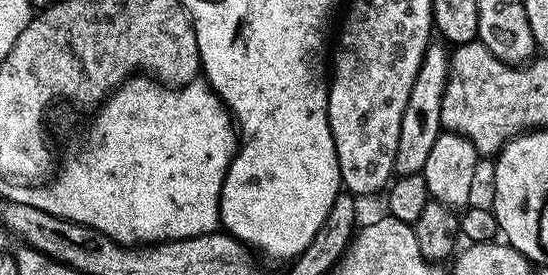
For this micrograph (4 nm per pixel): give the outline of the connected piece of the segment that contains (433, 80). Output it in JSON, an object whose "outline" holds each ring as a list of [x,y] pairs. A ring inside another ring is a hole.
{"outline":[[[443,44],[428,46],[421,68],[417,68],[417,80],[413,80],[413,92],[409,92],[409,104],[405,104],[405,116],[401,116],[401,136],[397,136],[395,174],[422,174],[425,159],[433,149],[433,143],[443,130],[441,124],[441,96],[451,67],[451,55]]]}

